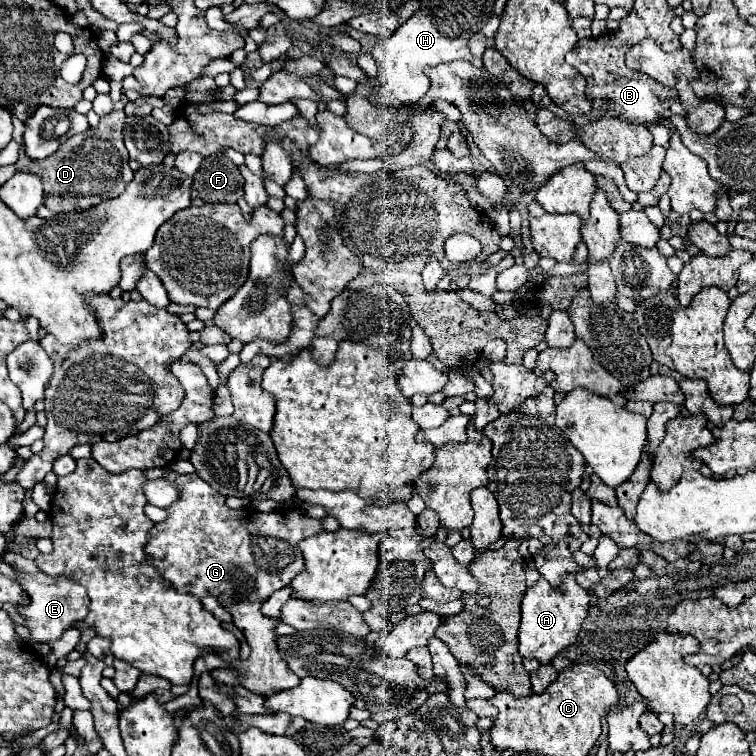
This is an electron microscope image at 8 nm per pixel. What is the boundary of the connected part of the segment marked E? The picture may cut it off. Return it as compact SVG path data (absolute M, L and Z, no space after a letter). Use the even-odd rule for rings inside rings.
M17 572L17 578L21 580L21 586L25 588L25 592L31 596L31 604L19 606L17 612L25 618L25 626L29 628L31 640L35 644L51 644L53 640L59 640L67 628L73 628L75 622L87 616L87 604L89 604L87 590L81 588L71 578L67 580L57 578L55 586L43 586L37 580L33 580L29 574L23 574L23 572Z

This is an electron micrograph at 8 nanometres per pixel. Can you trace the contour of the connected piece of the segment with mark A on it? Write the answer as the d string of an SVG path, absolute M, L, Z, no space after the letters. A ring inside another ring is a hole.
M565 576L563 592L555 592L547 584L547 580L539 578L539 582L525 592L523 602L521 602L521 626L519 626L519 654L521 654L521 658L533 658L533 660L539 660L539 664L549 664L561 650L575 644L575 640L581 632L581 624L583 624L587 610L589 610L589 600L591 600L591 594L585 592L575 582L575 576Z

